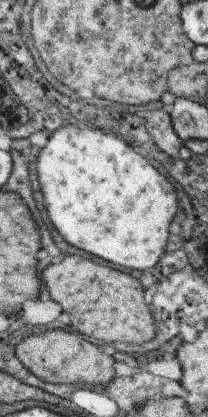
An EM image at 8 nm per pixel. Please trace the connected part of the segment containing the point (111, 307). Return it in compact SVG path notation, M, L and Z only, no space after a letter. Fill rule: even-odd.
M74 255L74 257L66 257L64 261L60 263L54 263L50 265L46 271L44 271L44 281L46 281L46 287L50 291L50 297L62 305L64 313L68 313L72 317L72 329L82 333L90 339L98 339L98 341L104 341L102 344L117 344L117 343L132 343L132 344L144 344L154 339L154 319L152 319L152 313L144 301L144 289L140 285L140 281L124 271L118 271L114 267L110 267L108 263L104 261L94 261L90 257L80 257L80 255Z

